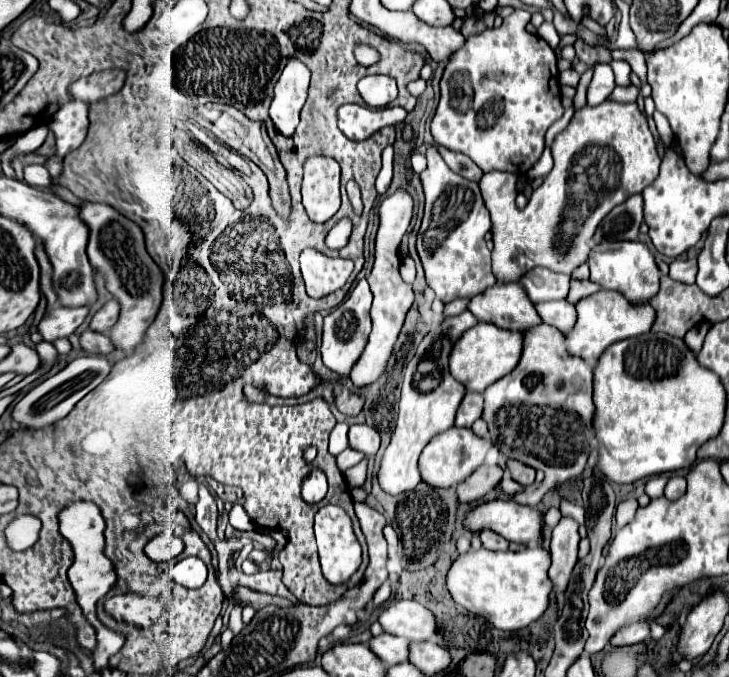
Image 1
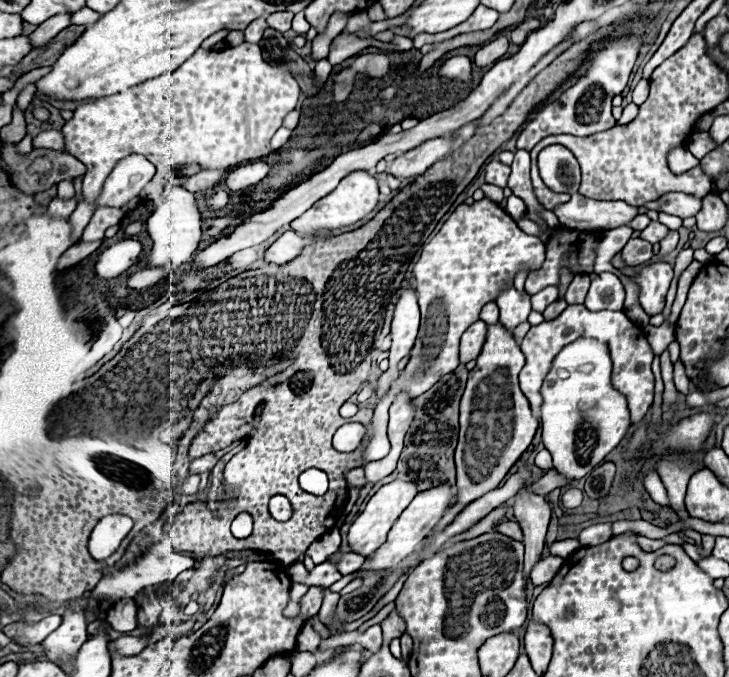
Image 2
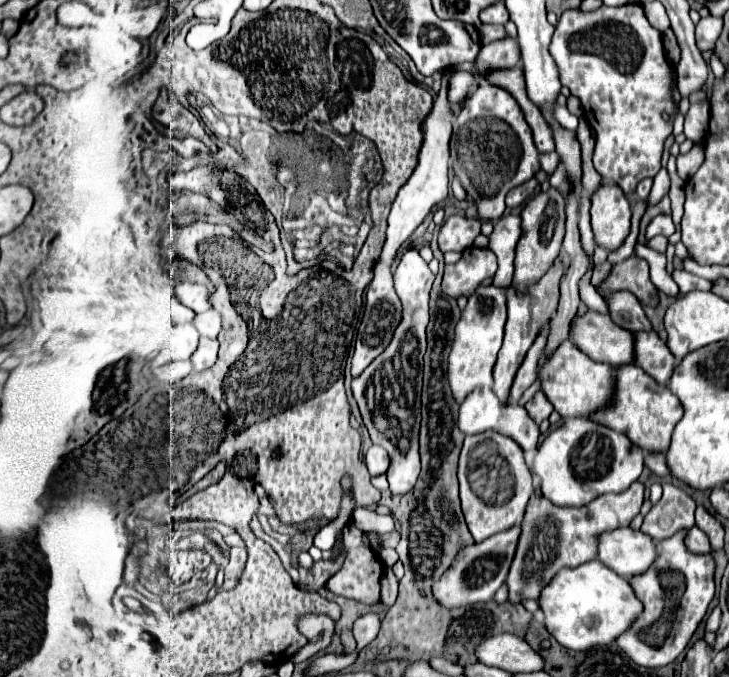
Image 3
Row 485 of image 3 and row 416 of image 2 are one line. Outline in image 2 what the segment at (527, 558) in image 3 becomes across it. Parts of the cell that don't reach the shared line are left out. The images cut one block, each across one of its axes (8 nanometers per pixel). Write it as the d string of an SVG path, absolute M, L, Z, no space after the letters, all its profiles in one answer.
M584 304L568 306L558 318L554 318L550 322L542 322L538 326L532 326L530 332L526 334L526 338L522 340L522 352L526 356L526 364L520 370L520 388L526 394L526 398L530 400L532 410L538 412L540 406L542 406L540 386L542 386L542 380L544 380L546 372L550 370L550 360L566 344L570 344L572 340L578 340L582 336L590 336L590 338L596 338L596 340L602 340L602 342L608 344L610 358L614 362L612 384L624 396L628 396L626 400L628 400L628 408L630 408L632 420L634 422L642 420L642 416L652 406L652 398L654 398L654 374L650 370L654 352L652 352L646 336L642 332L642 328L638 324L634 324L624 312L614 312L614 310L590 312L590 310L586 310Z

